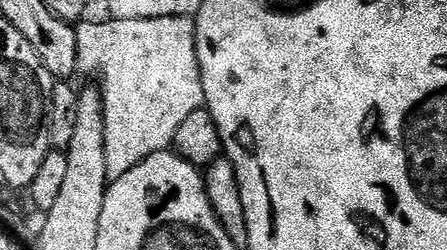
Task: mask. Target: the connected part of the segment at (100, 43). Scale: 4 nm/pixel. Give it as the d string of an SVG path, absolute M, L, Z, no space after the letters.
M108 17L105 20L105 23L92 23L82 31L80 57L83 70L100 74L99 86L104 96L106 173L109 180L114 180L122 177L122 173L130 173L130 169L146 161L146 157L169 150L182 120L189 113L204 107L204 90L196 52L196 25L191 18L158 17L150 21L118 21Z

